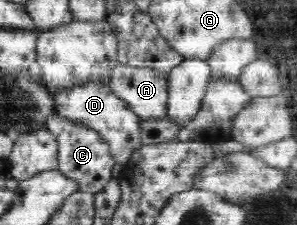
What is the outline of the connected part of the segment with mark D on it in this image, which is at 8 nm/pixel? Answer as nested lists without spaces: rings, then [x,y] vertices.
[[[86,83],[70,89],[48,91],[52,100],[56,102],[54,114],[66,117],[68,120],[78,121],[80,124],[96,130],[101,138],[110,146],[114,161],[123,164],[130,159],[130,155],[139,148],[141,117],[122,101],[108,84]]]

